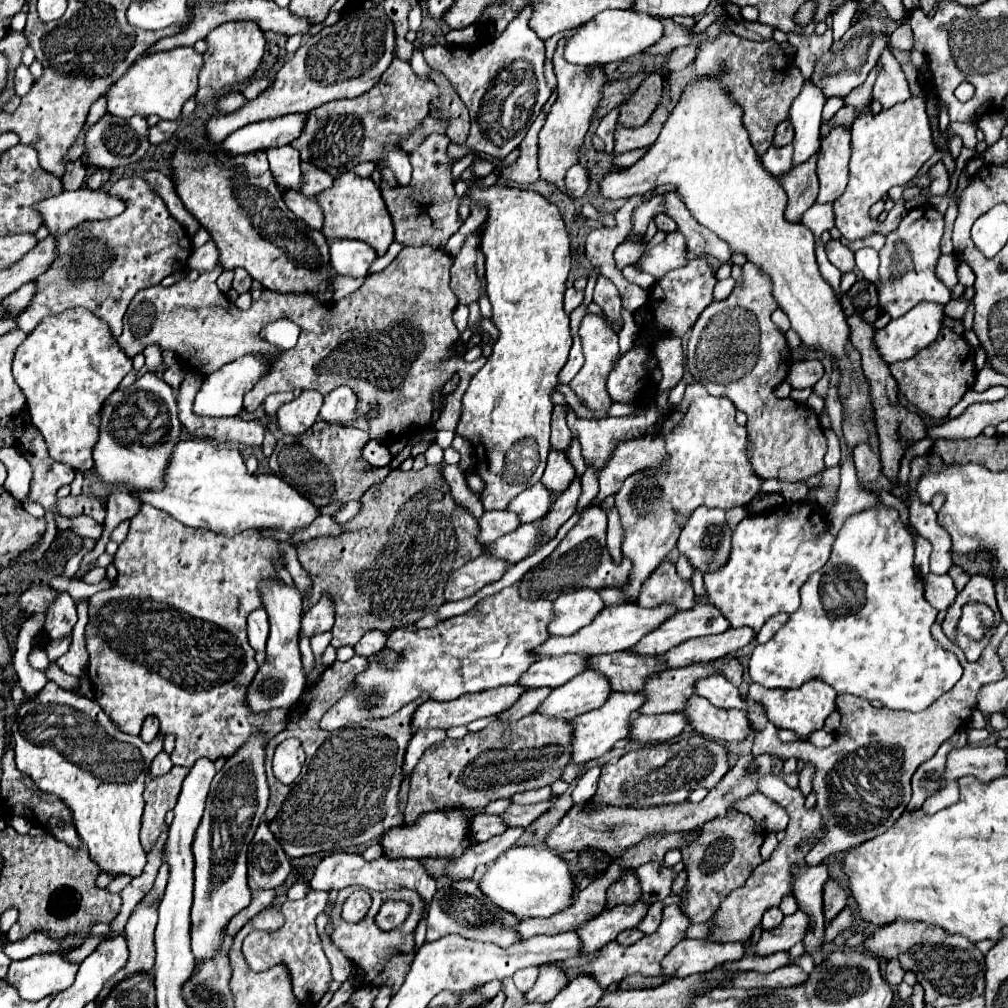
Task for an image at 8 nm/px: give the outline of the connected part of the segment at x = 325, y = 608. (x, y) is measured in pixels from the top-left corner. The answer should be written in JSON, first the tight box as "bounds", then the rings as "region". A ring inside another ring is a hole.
{"bounds":[299,598,333,638],"region":[[[321,598],[319,604],[315,604],[311,610],[303,614],[301,620],[301,632],[299,638],[311,638],[315,634],[327,632],[333,626],[333,604],[329,598]]]}

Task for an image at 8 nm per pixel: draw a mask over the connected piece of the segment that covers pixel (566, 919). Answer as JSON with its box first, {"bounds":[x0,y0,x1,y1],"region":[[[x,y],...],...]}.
{"bounds":[517,864,621,938],"region":[[[617,864],[609,866],[607,874],[601,874],[587,888],[579,890],[571,908],[567,908],[559,914],[553,914],[549,918],[523,918],[517,926],[519,936],[521,938],[531,938],[537,934],[553,936],[553,934],[561,934],[567,930],[577,930],[585,922],[593,920],[595,916],[599,916],[605,910],[605,890],[619,876],[619,872],[621,872],[621,866],[617,866]]]}

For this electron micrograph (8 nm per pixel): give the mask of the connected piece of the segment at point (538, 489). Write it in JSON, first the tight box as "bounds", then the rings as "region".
{"bounds":[507,482,553,524],"region":[[[537,482],[535,486],[531,486],[529,490],[521,492],[511,504],[507,510],[511,512],[517,512],[519,520],[525,524],[525,522],[533,522],[533,520],[539,520],[547,514],[553,498],[553,494],[541,484]]]}

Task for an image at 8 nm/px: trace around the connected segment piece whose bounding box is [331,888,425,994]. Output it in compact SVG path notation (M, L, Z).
M345 888L345 890L339 890L339 896L337 896L337 902L331 910L331 924L333 924L333 934L331 934L331 940L335 942L335 946L339 946L339 950L353 962L355 968L361 968L363 970L363 980L361 984L363 986L369 986L369 988L379 988L379 986L389 986L395 994L395 990L399 990L399 986L403 984L403 978L407 976L407 970L413 962L413 956L415 956L415 928L423 916L423 910L425 910L425 902L423 898L419 898L419 894L415 894L415 890L387 890L387 892L409 892L409 902L413 906L411 910L411 916L409 920L395 928L393 932L381 932L377 926L375 926L375 912L379 910L379 906L389 898L387 892L383 894L373 894L373 906L369 910L369 914L357 922L357 924L349 924L341 918L341 896L343 892L353 892L353 888Z

